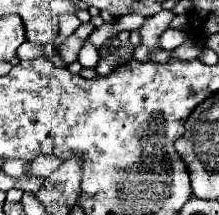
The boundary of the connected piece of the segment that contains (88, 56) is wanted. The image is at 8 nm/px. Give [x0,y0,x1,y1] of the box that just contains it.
[79,41,99,67]

